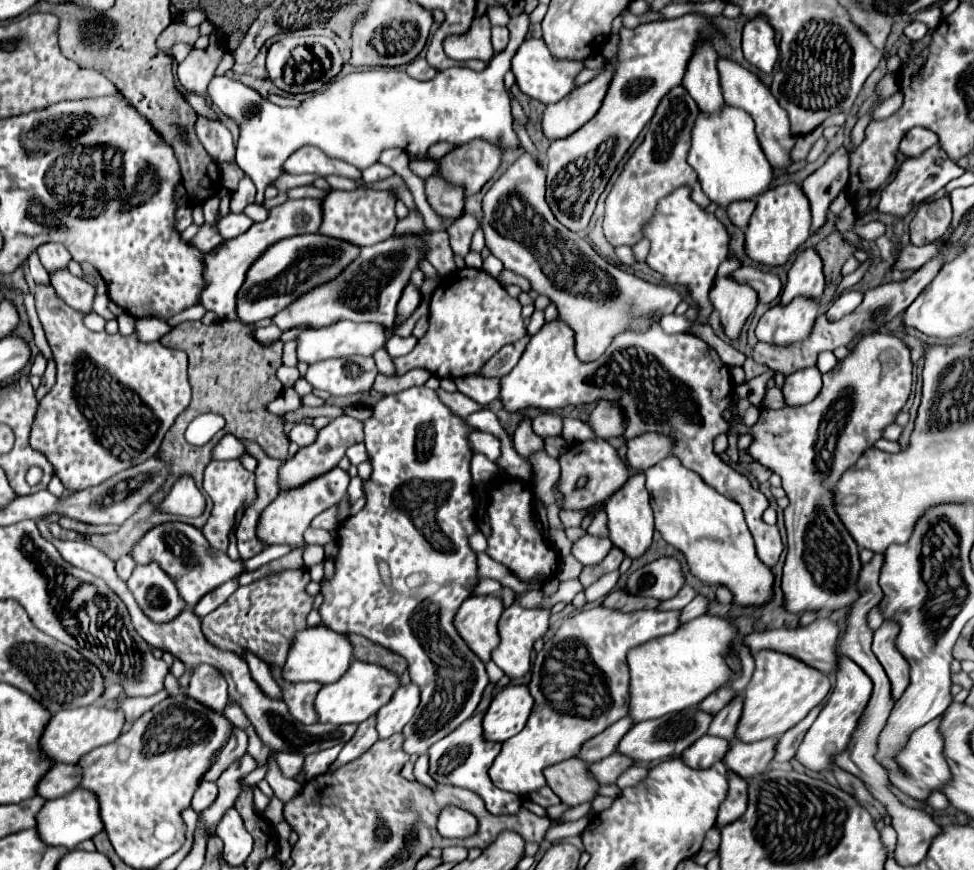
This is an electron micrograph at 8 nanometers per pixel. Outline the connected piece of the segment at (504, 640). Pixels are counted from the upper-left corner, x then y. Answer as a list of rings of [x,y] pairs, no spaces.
[[[513,602],[509,612],[501,616],[499,622],[499,632],[501,632],[501,642],[493,652],[493,662],[503,668],[503,672],[511,678],[521,678],[529,672],[531,668],[531,652],[535,640],[543,638],[545,632],[549,630],[549,618],[551,618],[551,608],[525,608],[519,602]]]

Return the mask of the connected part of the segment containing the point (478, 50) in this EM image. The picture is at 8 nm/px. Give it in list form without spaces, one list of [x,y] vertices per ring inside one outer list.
[[[487,14],[475,17],[467,34],[448,36],[443,42],[447,56],[457,61],[489,62],[494,55],[491,42],[492,25]]]

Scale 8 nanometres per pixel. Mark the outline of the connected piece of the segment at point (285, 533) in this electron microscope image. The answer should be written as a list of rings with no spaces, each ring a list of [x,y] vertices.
[[[333,468],[327,472],[327,476],[319,476],[319,480],[311,480],[311,484],[305,484],[303,488],[297,488],[295,492],[281,492],[261,514],[259,524],[257,524],[257,536],[265,546],[273,544],[287,544],[291,548],[303,550],[303,560],[305,566],[313,566],[317,562],[323,562],[323,548],[307,544],[303,538],[303,532],[311,526],[311,520],[325,512],[327,508],[339,504],[347,496],[347,486],[349,486],[349,474],[341,468]]]

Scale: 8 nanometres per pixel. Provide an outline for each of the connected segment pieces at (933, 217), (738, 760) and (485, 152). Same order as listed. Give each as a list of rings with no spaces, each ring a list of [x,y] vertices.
[[[949,196],[921,204],[911,222],[911,244],[923,246],[937,238],[943,238],[951,228],[951,220],[953,208]]]
[[[759,740],[759,742],[733,742],[727,756],[723,758],[723,764],[727,764],[729,770],[739,774],[741,778],[751,778],[755,774],[765,772],[767,764],[773,760],[777,748],[777,740]]]
[[[475,138],[467,144],[455,146],[443,158],[437,158],[437,176],[453,186],[465,188],[465,198],[479,192],[501,166],[503,148],[487,142],[483,138]]]

